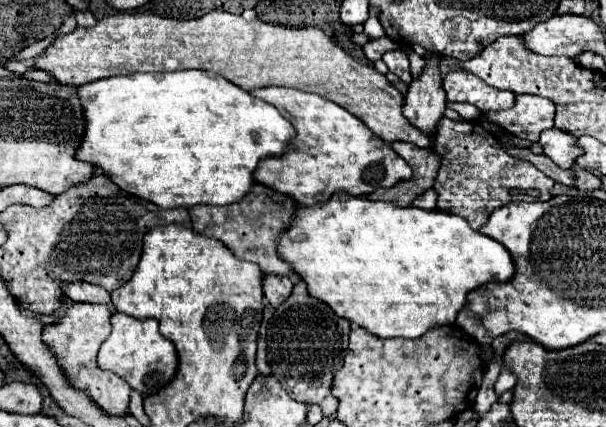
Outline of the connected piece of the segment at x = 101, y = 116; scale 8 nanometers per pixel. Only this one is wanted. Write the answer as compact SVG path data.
M181 70L181 72L159 72L159 74L129 74L129 76L117 76L117 78L105 78L99 82L89 82L77 88L79 100L83 106L83 116L85 116L85 136L81 140L81 146L75 152L77 160L95 164L105 176L109 176L121 190L143 198L147 202L153 202L161 208L189 208L195 204L211 204L211 206L225 206L233 204L235 200L241 200L253 186L253 172L259 160L267 156L279 156L287 148L289 140L295 136L295 130L287 118L283 118L275 106L267 104L265 100L253 98L249 92L241 90L239 86L231 84L223 76L207 70Z

